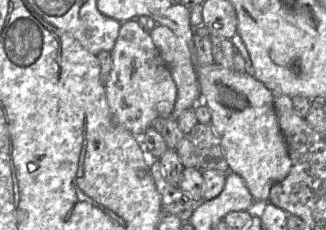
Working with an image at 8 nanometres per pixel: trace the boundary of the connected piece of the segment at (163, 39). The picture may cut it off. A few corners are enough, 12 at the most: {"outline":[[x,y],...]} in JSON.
{"outline":[[157,24],[149,34],[176,84],[170,117],[202,101],[186,42]]}

